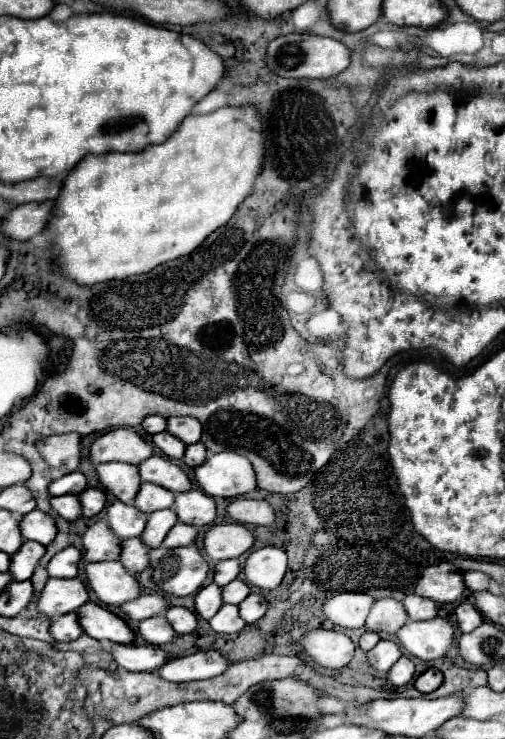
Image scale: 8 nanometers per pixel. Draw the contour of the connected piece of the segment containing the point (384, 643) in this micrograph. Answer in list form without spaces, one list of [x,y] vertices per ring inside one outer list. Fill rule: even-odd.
[[[380,640],[368,654],[368,664],[372,668],[376,668],[378,672],[388,672],[396,660],[402,656],[402,650],[400,646],[394,642],[394,640]]]

